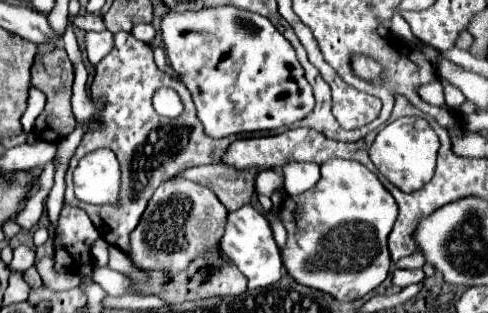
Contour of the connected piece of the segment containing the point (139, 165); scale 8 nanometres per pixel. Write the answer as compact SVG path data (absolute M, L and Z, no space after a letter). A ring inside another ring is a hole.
M130 32L114 34L114 50L105 56L94 68L95 76L91 86L93 99L103 98L106 106L94 116L96 128L86 130L76 154L70 160L66 170L66 196L64 202L80 206L88 212L90 220L96 224L100 236L116 248L128 250L128 234L136 228L150 196L162 184L162 180L172 178L180 170L198 166L198 164L212 164L220 162L223 152L243 134L230 135L221 139L207 136L196 116L191 94L181 81L168 80L162 74L154 61L152 46L136 40ZM160 86L170 86L181 97L184 110L176 118L162 118L156 114L152 105L152 92ZM178 86L181 86L180 90ZM108 146L114 150L120 172L122 172L122 186L120 186L120 204L118 206L94 206L94 204L80 204L72 190L72 170L76 162L90 150Z

